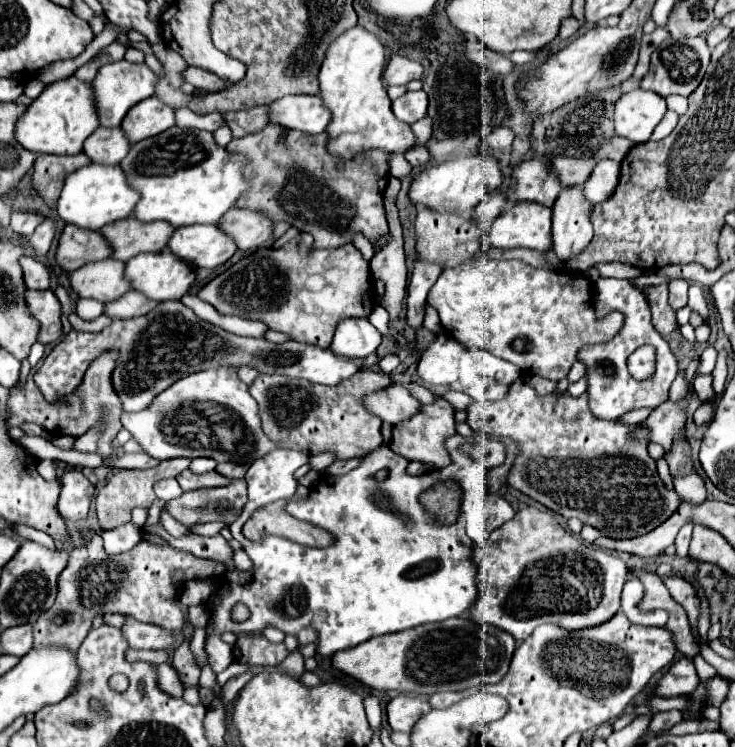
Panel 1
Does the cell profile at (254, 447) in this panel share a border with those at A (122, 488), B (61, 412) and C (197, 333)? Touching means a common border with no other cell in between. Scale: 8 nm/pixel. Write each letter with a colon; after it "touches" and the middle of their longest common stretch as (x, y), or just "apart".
A: touches (176, 457)
B: touches (120, 419)
C: touches (179, 379)

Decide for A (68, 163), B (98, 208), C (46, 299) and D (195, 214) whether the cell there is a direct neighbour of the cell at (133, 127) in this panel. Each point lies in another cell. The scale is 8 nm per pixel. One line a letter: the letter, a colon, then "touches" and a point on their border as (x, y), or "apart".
A: apart
B: apart
C: apart
D: touches (154, 135)

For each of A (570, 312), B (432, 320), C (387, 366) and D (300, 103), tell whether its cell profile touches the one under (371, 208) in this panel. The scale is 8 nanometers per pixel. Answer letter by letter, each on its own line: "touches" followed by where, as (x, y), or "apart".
A: apart
B: apart
C: apart
D: touches (296, 129)

